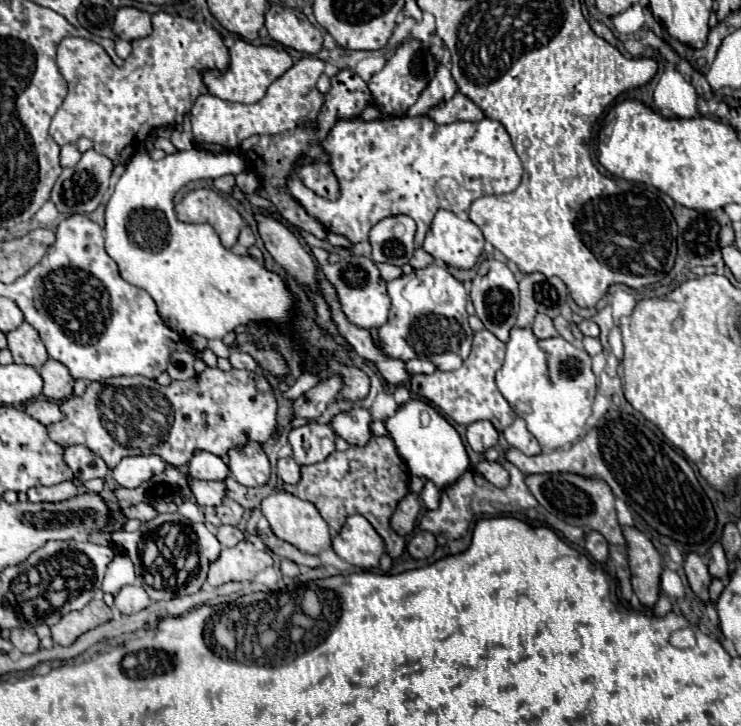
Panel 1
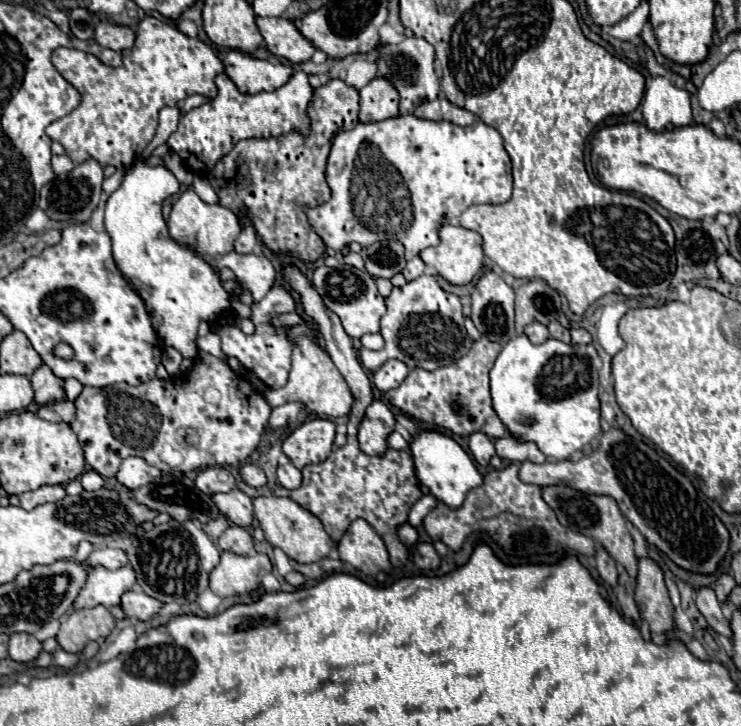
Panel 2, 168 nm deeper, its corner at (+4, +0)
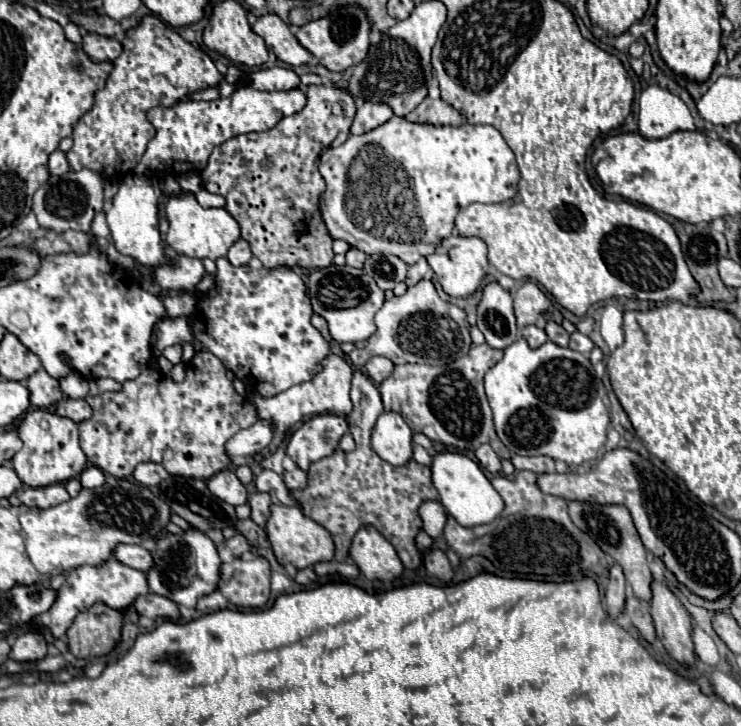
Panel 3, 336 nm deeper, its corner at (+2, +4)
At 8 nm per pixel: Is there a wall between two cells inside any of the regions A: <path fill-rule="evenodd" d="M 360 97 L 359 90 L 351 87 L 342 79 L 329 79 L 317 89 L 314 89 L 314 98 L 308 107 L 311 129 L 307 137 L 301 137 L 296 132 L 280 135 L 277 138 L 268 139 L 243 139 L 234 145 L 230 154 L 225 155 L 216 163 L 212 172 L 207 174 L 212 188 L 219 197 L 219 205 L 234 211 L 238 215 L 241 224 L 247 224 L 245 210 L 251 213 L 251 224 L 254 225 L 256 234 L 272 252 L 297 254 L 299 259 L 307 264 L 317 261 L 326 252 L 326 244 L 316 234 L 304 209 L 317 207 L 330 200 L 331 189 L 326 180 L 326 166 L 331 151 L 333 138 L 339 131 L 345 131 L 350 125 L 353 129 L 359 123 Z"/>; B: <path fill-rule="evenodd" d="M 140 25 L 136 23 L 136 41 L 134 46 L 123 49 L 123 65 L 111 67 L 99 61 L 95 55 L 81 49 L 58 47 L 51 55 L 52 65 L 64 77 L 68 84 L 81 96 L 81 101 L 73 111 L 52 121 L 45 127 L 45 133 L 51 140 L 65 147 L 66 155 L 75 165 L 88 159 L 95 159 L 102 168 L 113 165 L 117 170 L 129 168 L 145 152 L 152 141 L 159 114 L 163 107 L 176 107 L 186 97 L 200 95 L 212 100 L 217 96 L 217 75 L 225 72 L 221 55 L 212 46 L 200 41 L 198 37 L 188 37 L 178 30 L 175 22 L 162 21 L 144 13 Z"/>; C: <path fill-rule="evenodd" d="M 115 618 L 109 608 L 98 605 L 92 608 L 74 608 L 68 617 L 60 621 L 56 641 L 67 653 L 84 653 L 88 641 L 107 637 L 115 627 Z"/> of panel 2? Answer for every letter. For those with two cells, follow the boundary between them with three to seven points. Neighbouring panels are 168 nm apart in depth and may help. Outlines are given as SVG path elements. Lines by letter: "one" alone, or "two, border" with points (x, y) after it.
A: one
B: one
C: one

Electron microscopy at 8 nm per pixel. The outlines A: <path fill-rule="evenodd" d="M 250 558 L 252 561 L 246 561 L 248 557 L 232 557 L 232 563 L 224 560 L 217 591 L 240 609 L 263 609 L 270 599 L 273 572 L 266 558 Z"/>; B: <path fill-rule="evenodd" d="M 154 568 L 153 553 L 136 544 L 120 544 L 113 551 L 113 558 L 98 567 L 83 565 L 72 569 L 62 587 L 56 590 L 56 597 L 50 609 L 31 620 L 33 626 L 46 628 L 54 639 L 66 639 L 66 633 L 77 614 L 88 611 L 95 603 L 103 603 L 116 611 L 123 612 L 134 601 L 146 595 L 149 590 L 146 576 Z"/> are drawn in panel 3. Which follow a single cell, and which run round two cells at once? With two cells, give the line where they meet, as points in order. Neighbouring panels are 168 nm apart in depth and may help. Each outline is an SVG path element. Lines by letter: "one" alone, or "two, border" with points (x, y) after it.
A: one
B: two, border (113, 558), (115, 557), (130, 567), (145, 573)

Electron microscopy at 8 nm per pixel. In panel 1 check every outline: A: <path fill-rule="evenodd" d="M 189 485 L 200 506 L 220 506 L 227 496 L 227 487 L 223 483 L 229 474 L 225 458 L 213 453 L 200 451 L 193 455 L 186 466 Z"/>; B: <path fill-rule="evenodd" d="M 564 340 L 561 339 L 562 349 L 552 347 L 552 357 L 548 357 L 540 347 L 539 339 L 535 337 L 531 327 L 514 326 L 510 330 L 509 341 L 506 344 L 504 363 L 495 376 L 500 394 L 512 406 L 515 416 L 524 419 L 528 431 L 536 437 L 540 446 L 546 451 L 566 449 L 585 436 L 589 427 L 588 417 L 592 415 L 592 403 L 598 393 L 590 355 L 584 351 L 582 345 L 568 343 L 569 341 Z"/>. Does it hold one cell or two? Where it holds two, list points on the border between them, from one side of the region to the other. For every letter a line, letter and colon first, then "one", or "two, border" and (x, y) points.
A: two, border (189, 476), (197, 480), (220, 480), (222, 482)
B: one

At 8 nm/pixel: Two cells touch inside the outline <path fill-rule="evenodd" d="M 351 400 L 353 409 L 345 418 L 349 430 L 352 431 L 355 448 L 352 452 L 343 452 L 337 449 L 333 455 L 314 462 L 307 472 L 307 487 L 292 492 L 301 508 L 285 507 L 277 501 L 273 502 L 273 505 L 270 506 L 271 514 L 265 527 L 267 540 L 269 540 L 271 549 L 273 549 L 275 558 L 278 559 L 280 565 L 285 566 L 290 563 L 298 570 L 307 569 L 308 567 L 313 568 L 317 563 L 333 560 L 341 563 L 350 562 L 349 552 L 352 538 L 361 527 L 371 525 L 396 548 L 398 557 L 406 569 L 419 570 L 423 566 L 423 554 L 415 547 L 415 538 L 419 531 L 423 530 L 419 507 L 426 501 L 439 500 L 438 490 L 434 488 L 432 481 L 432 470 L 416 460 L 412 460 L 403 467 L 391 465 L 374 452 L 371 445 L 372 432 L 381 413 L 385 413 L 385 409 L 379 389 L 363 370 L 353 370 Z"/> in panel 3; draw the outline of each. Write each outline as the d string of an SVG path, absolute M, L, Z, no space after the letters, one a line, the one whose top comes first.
M353 370L351 400L353 409L345 418L352 431L355 448L352 452L337 449L333 455L314 462L307 472L307 487L293 491L292 495L300 503L306 517L331 533L336 561L350 562L352 538L361 527L371 525L396 548L406 569L419 570L423 566L423 554L415 547L415 538L423 530L419 507L426 501L439 500L438 490L432 481L432 470L416 460L403 467L391 465L374 452L372 432L385 409L379 389L363 370Z
M274 501L270 506L271 514L266 524L265 530L267 540L271 544L275 558L280 565L287 563L294 565L298 570L313 568L317 563L335 560L335 546L331 533L318 525L316 521L306 517L299 507L285 507L281 503Z

